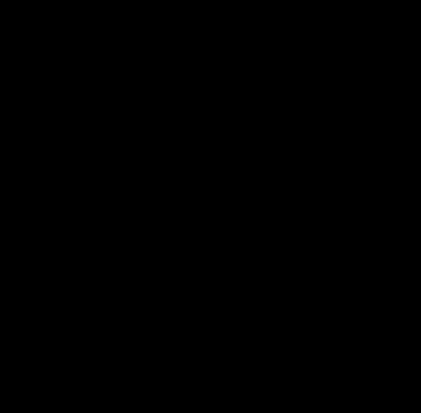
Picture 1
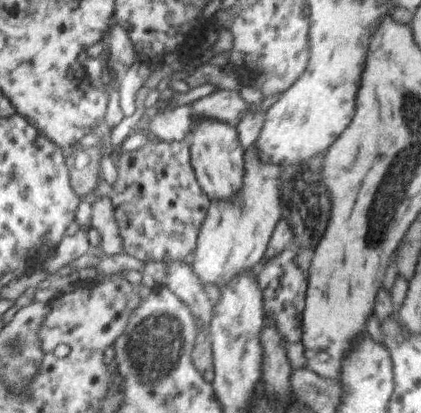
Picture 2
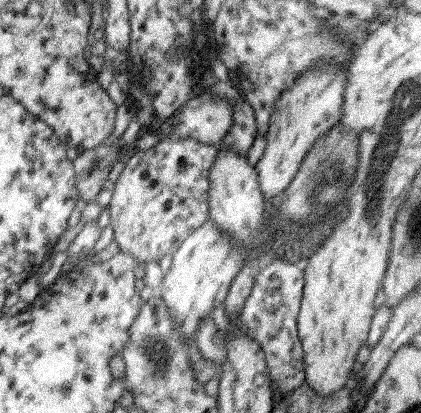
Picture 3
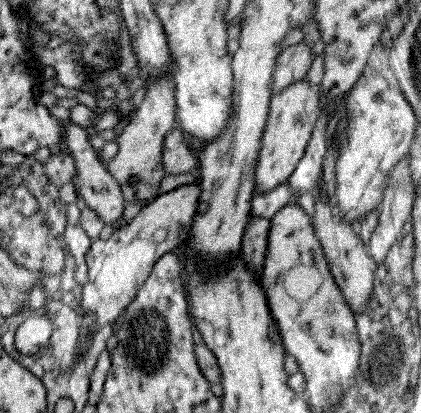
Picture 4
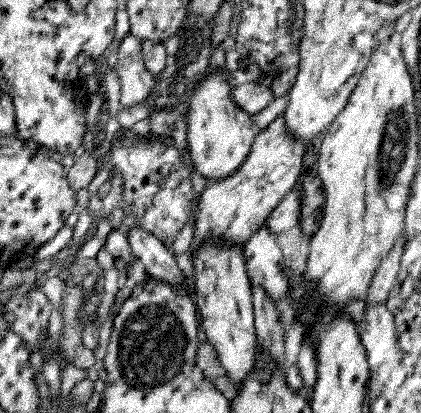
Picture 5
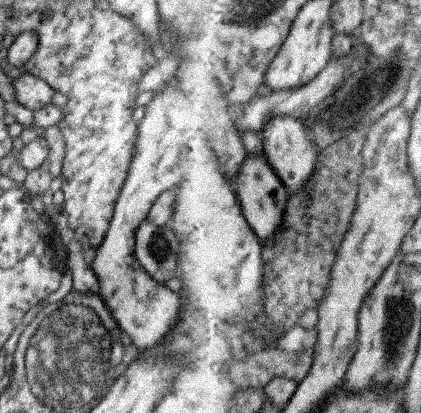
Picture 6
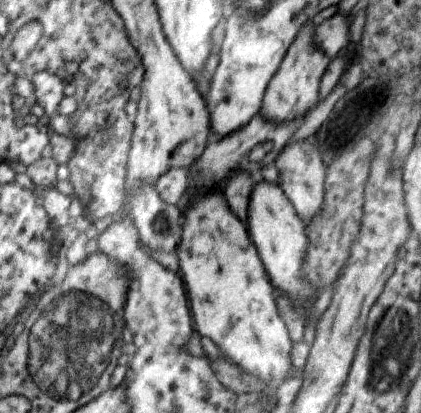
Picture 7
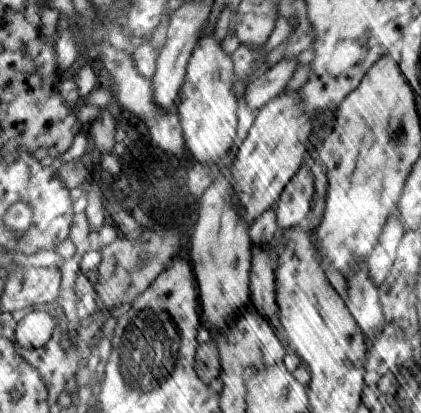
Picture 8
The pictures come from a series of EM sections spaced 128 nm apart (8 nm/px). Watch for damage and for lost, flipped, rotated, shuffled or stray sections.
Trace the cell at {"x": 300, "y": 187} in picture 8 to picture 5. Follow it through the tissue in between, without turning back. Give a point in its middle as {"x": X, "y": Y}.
{"x": 285, "y": 215}

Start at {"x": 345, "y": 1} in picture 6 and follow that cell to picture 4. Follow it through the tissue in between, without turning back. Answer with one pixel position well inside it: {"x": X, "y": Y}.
{"x": 293, "y": 63}

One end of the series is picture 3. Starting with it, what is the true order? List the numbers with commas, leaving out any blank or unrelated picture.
3, 2, 5, 8, 4, 7, 6

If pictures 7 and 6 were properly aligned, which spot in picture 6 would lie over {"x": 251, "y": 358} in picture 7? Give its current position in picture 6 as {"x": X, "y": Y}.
{"x": 252, "y": 348}

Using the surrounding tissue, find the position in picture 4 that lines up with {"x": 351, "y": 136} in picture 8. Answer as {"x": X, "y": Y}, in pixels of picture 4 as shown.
{"x": 353, "y": 131}

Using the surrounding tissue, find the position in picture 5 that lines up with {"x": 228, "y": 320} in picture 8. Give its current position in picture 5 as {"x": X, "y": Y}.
{"x": 227, "y": 322}

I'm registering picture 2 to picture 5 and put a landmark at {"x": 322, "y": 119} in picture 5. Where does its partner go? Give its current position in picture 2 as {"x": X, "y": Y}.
{"x": 323, "y": 121}

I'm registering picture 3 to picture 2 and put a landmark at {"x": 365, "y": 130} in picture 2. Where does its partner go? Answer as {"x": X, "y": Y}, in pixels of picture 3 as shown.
{"x": 353, "y": 125}

